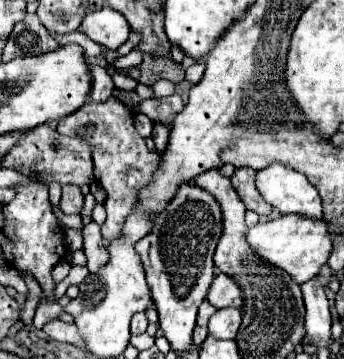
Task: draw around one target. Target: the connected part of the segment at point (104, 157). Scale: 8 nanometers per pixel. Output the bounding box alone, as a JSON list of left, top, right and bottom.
[56,98,160,240]

